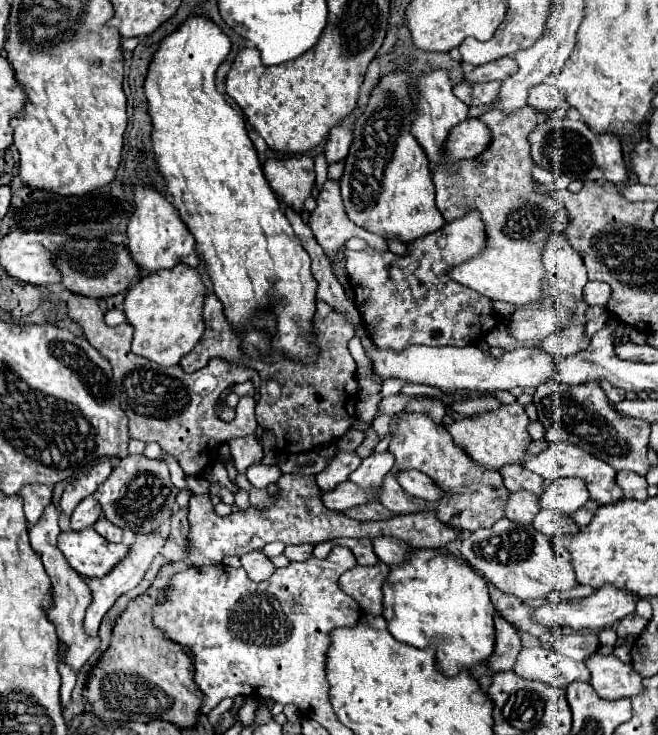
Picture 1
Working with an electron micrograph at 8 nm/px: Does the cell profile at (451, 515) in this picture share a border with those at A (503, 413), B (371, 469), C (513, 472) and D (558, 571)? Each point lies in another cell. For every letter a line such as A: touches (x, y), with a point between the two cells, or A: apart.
A: touches (467, 454)
B: touches (394, 457)
C: touches (502, 482)
D: touches (487, 528)

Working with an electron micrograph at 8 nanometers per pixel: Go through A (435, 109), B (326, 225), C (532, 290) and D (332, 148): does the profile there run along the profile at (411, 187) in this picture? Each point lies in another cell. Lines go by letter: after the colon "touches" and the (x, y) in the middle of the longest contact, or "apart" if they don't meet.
A: touches (416, 139)
B: touches (351, 220)
C: touches (435, 195)
D: touches (351, 135)

